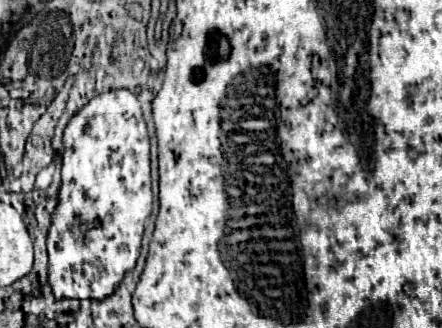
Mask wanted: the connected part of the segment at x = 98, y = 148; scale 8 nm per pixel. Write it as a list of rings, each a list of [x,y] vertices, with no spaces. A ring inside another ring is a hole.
[[[110,90],[92,98],[66,126],[62,153],[62,186],[58,204],[52,216],[48,234],[50,270],[48,280],[56,298],[92,298],[98,300],[98,270],[100,270],[100,300],[110,296],[124,274],[136,266],[140,254],[140,240],[144,222],[152,212],[150,142],[146,122],[142,118],[140,102],[130,90]],[[100,221],[98,228],[91,229],[82,241],[72,234],[72,226]]]

